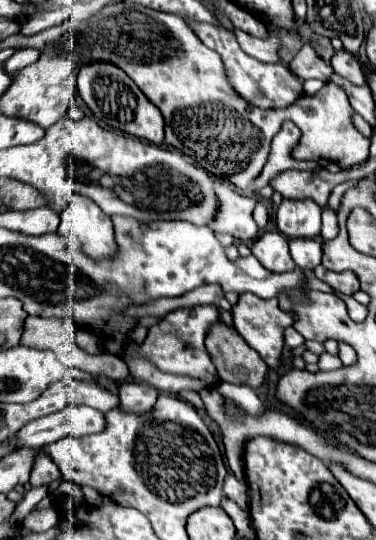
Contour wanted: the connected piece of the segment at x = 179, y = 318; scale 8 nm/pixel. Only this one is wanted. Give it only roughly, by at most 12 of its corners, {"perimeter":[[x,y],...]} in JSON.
{"perimeter":[[214,304],[172,310],[138,354],[162,372],[218,382],[204,348]]}

